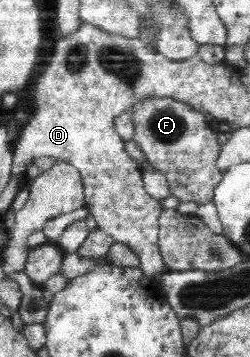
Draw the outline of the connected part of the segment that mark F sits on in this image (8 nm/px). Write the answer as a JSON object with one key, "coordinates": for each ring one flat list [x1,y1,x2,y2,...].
{"coordinates":[[146,101,130,114,137,123,137,132,133,140,147,156,150,166,166,177,170,196,179,199,180,202,194,202,198,207,212,203,214,188,224,175,217,167,223,145,218,142,218,133,209,125,206,118,178,101]]}

